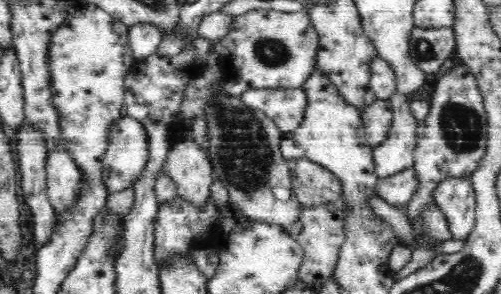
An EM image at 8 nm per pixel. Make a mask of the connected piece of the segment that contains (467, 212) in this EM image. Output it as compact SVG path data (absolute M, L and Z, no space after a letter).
M469 177L445 178L433 198L446 215L452 238L465 241L476 220L476 194Z

